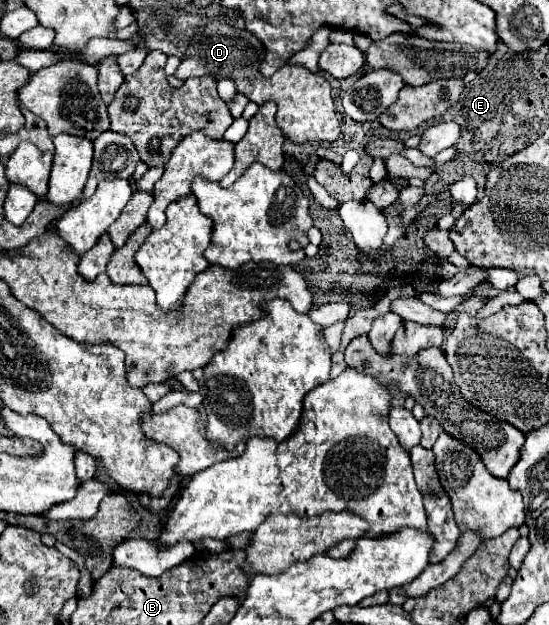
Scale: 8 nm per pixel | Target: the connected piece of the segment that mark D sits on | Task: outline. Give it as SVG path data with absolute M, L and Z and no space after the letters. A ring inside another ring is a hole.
M224 18L212 20L202 32L194 36L194 42L186 50L186 58L176 70L176 78L194 78L194 76L214 76L214 78L232 78L240 94L256 104L264 104L268 100L278 104L278 126L286 138L294 144L310 144L310 142L334 142L340 136L340 124L336 118L336 108L332 100L330 84L306 70L304 66L282 66L274 72L272 78L264 78L258 70L262 60L262 42L254 38L248 30L234 28L232 22Z

